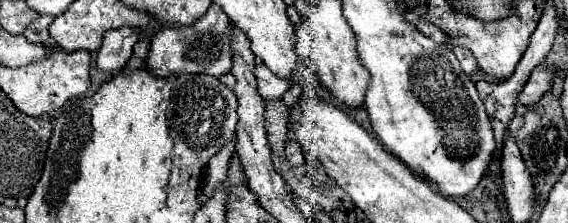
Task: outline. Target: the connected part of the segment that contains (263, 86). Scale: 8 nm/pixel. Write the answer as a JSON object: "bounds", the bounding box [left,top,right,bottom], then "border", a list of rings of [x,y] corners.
{"bounds":[254,66,292,100],"border":[[[258,66],[254,70],[254,74],[256,74],[256,80],[258,80],[258,92],[266,100],[282,98],[284,92],[292,86],[292,82],[288,78],[280,78],[280,76],[272,74],[270,68],[266,68],[266,66]]]}

